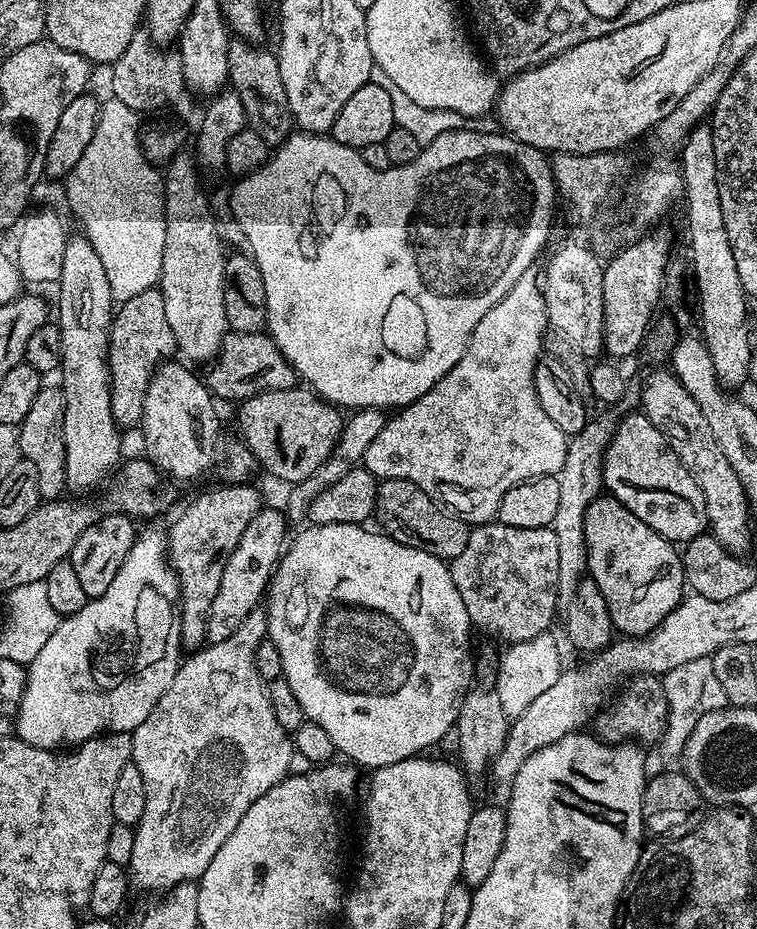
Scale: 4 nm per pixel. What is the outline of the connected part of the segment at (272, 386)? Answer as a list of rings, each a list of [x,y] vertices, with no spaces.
[[[229,331],[218,350],[216,359],[211,361],[207,368],[208,390],[213,397],[219,398],[221,401],[223,401],[222,399],[234,399],[233,401],[235,401],[237,398],[256,396],[260,392],[269,392],[270,390],[286,390],[295,388],[298,384],[297,374],[290,366],[290,362],[286,362],[282,350],[278,350],[272,337],[263,331]]]

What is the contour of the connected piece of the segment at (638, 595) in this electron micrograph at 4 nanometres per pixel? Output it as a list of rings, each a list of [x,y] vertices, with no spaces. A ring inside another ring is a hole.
[[[601,494],[596,497],[594,502],[590,502],[590,506],[586,510],[584,530],[586,532],[586,550],[588,551],[587,575],[597,584],[598,590],[608,604],[608,612],[612,619],[613,629],[624,636],[647,636],[648,633],[655,630],[657,626],[680,605],[680,601],[683,600],[686,595],[686,585],[684,583],[684,561],[681,553],[677,551],[677,549],[676,552],[672,549],[675,548],[673,541],[662,538],[662,534],[650,530],[650,526],[646,526],[646,522],[642,522],[642,518],[634,518],[634,514],[630,514],[630,510],[626,510],[626,506],[622,506],[622,502],[618,502],[611,494]]]

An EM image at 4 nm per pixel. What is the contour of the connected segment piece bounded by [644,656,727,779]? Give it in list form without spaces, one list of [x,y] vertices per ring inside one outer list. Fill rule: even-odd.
[[[703,656],[676,666],[664,674],[662,682],[668,708],[664,715],[664,729],[658,738],[660,743],[654,749],[645,751],[644,774],[647,779],[657,777],[659,774],[681,771],[686,740],[693,733],[698,719],[702,718],[703,714],[727,705],[722,686],[715,677],[711,657]]]

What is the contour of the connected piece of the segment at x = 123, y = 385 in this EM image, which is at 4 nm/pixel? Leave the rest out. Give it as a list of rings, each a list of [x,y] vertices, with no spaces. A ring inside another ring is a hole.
[[[159,287],[142,290],[134,298],[123,301],[112,318],[112,339],[108,342],[108,366],[112,382],[110,406],[121,429],[127,430],[141,423],[146,406],[146,390],[150,378],[160,363],[167,361],[171,352],[177,351],[174,330],[166,322],[166,302]]]

